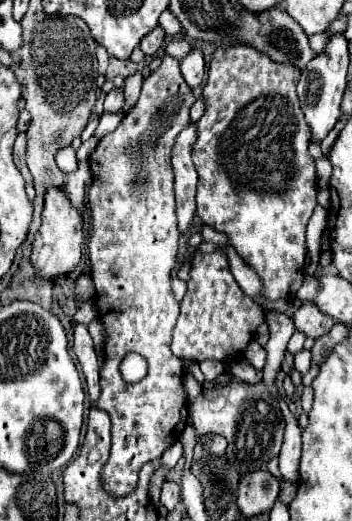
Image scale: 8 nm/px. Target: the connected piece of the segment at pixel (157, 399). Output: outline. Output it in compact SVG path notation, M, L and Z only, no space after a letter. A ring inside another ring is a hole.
M165 55L161 67L151 71L151 75L143 79L141 95L133 111L125 113L119 127L99 141L89 159L93 163L93 185L87 193L87 203L93 227L87 243L87 255L91 263L91 277L95 283L95 305L107 335L103 351L105 363L101 367L101 395L95 405L107 411L107 415L111 417L111 455L101 471L101 487L113 497L123 497L135 491L135 483L139 481L139 469L145 463L161 457L165 449L179 441L179 435L183 433L187 423L187 397L183 391L185 371L181 359L175 357L169 349L173 327L179 317L179 301L173 297L171 291L171 271L177 263L175 257L179 241L171 149L175 137L189 123L189 109L195 99L197 97L187 87L181 75L179 61ZM129 351L141 353L149 363L147 375L137 383L123 381L119 371L119 365Z

